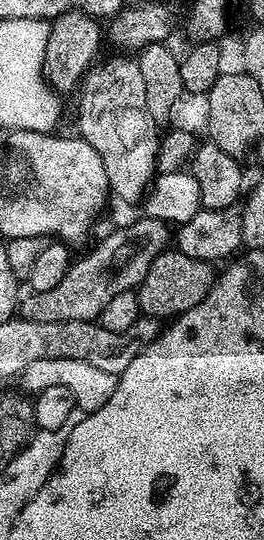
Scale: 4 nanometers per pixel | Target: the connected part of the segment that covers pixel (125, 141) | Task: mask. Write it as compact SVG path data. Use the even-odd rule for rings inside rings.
M133 58L114 59L96 67L80 83L83 99L78 103L77 134L100 153L110 195L122 203L141 204L156 178L160 142L159 124L152 121L152 113L148 113L144 101L144 76Z

